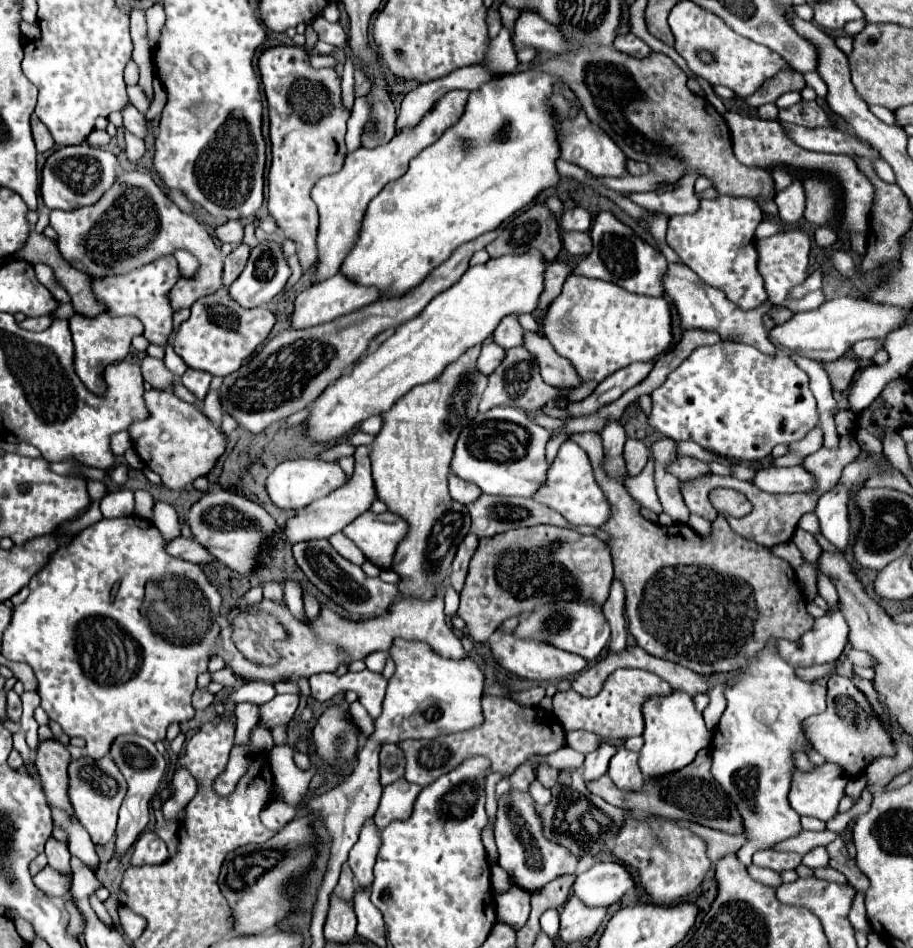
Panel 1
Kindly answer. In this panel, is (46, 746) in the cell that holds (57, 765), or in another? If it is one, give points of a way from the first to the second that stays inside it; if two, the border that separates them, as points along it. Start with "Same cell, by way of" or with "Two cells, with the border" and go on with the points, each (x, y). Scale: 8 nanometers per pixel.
Same cell, by way of (55, 759)

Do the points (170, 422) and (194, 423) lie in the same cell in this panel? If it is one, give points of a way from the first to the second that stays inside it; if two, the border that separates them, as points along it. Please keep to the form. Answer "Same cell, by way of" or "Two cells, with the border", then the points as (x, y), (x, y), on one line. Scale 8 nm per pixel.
Same cell, by way of (182, 434)

